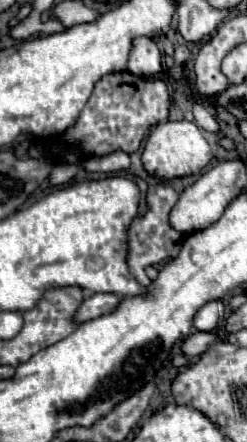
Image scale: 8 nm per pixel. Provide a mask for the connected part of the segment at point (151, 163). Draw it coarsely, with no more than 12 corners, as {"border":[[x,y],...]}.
{"border":[[161,122],[141,160],[149,174],[199,174],[213,154],[193,122]]}

